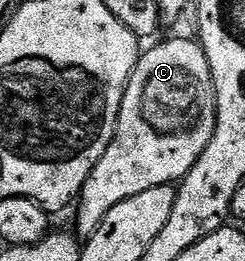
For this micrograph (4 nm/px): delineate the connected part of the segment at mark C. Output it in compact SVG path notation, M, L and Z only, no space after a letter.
M166 40L138 56L131 79L125 85L115 135L75 202L78 238L95 235L107 211L123 203L123 199L151 191L151 187L180 183L215 135L217 92L207 55L196 40Z

